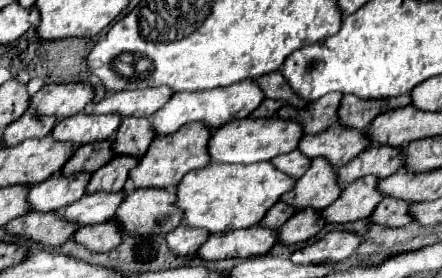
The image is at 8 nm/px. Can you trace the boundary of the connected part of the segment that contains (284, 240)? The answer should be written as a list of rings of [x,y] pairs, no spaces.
[[[298,210],[292,220],[288,220],[288,224],[284,224],[284,228],[278,228],[280,232],[280,244],[300,244],[304,240],[310,240],[312,236],[316,236],[324,226],[324,220],[320,218],[320,212],[314,210]]]

